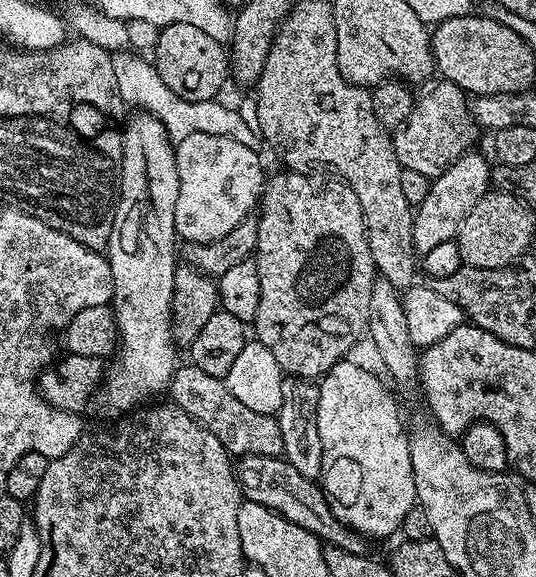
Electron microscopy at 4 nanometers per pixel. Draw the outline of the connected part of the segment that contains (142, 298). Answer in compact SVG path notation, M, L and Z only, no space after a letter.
M142 111L136 114L136 117L128 116L121 129L123 160L119 167L119 195L105 250L115 288L113 312L119 358L108 369L106 366L97 401L107 409L118 411L131 411L158 398L155 396L170 386L177 368L177 346L171 327L177 264L175 212L179 190L175 145L155 117Z

